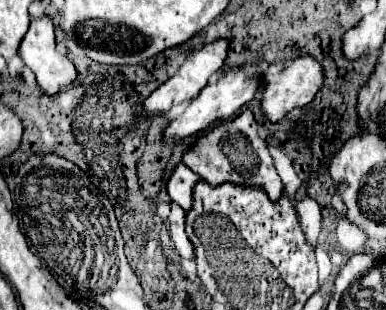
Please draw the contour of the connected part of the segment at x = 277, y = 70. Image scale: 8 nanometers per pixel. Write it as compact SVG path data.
M303 56L303 58L295 58L295 60L287 60L285 64L275 64L269 68L269 72L261 74L261 110L263 114L271 120L271 122L279 122L289 110L293 108L303 108L307 106L313 96L317 94L317 90L321 88L321 80L323 80L323 70L321 64L311 58L311 56Z

